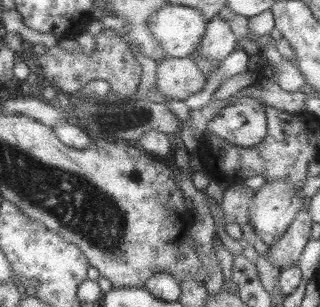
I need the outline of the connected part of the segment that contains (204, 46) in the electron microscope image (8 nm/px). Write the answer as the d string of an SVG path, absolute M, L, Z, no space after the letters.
M216 16L207 24L206 32L194 53L198 58L220 62L234 52L237 42L230 24L224 18Z

